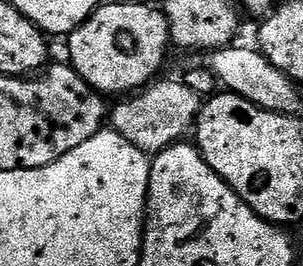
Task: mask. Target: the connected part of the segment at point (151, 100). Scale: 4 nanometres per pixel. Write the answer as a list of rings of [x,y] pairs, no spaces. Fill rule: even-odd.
[[[156,79],[147,87],[124,95],[116,103],[120,104],[116,108],[112,107],[109,112],[109,124],[113,131],[121,134],[125,142],[137,146],[137,150],[148,154],[158,154],[172,144],[180,143],[186,137],[183,135],[192,131],[199,118],[200,93],[187,87],[182,79],[163,79]]]

